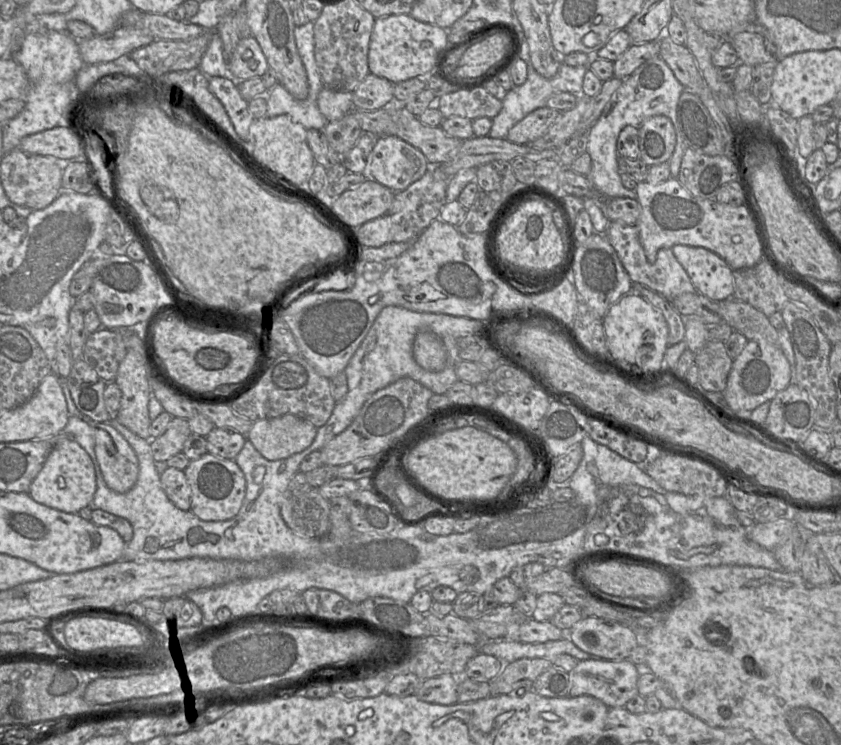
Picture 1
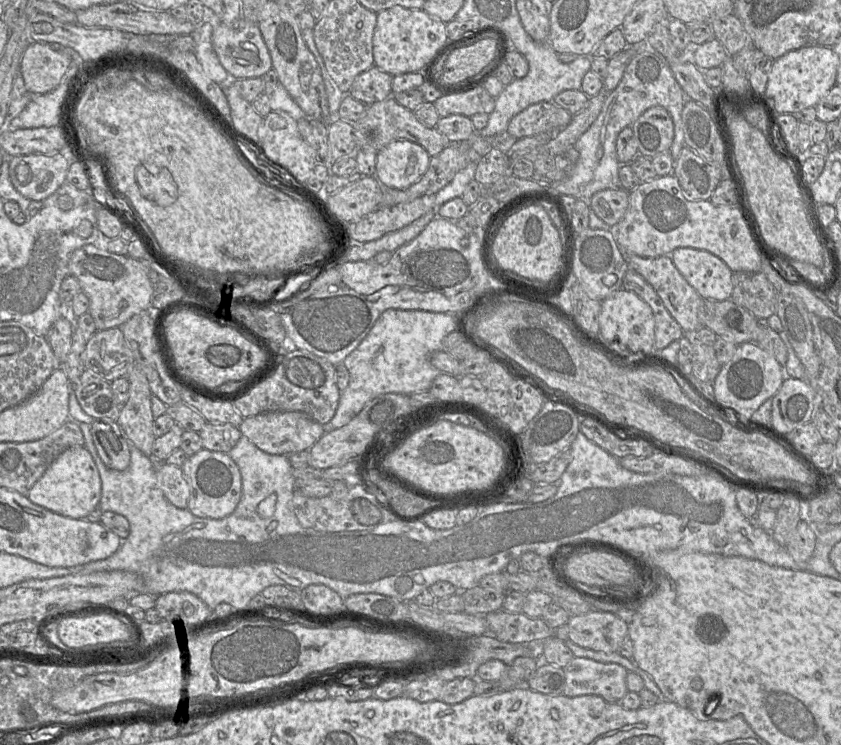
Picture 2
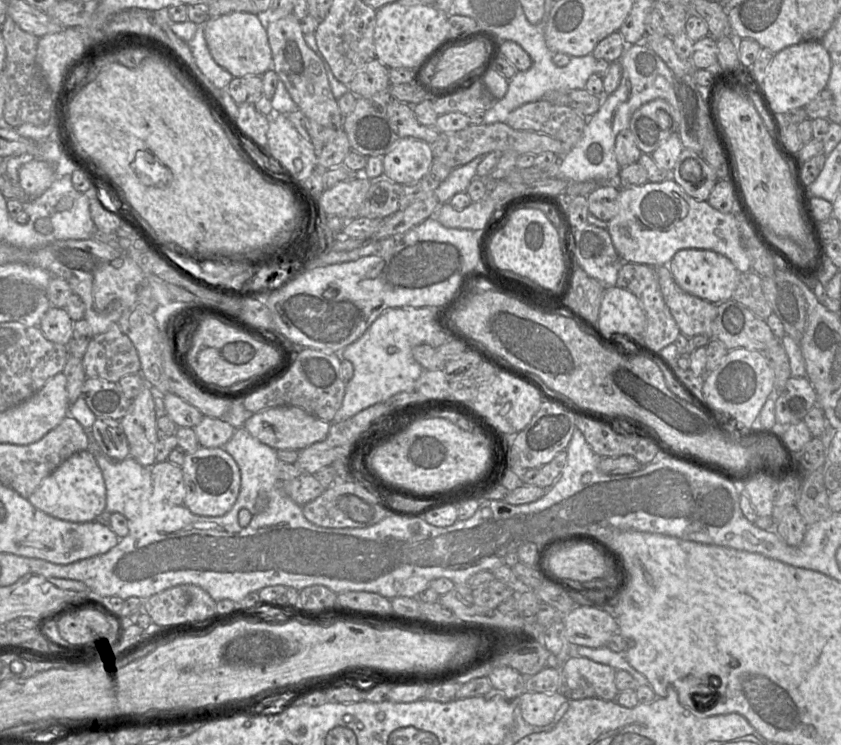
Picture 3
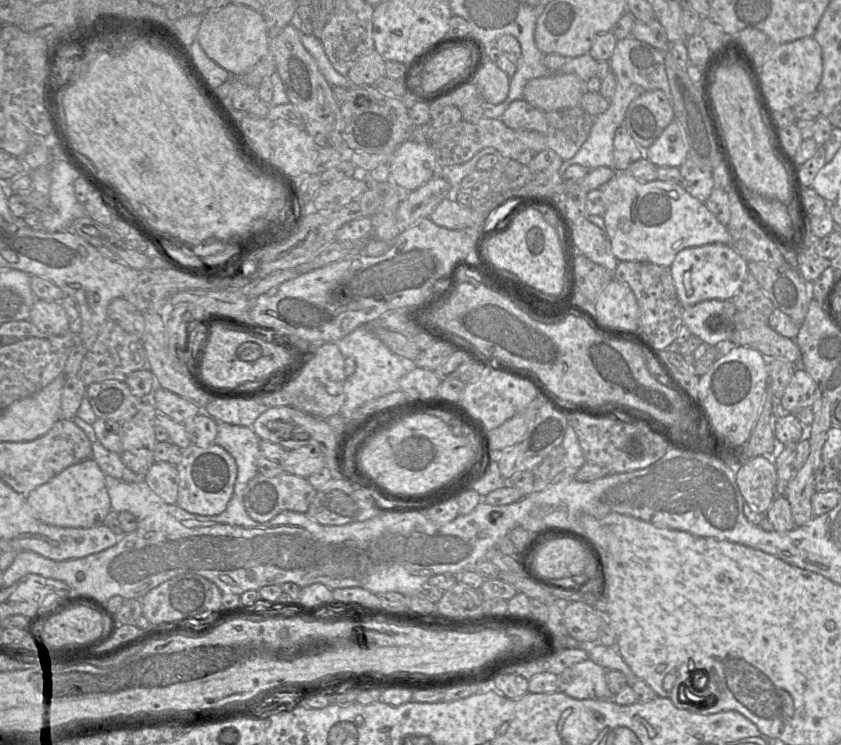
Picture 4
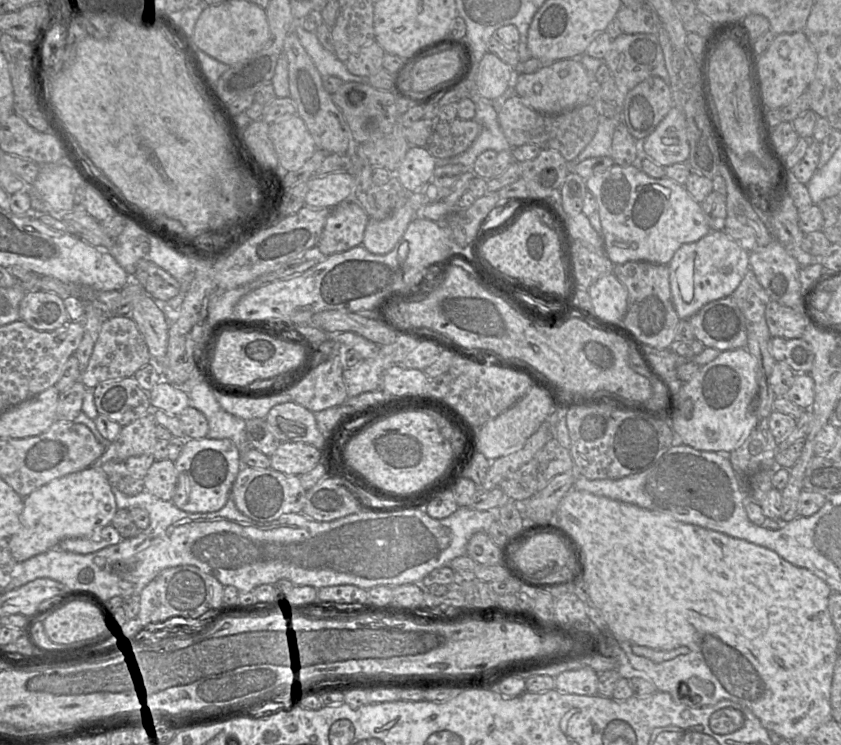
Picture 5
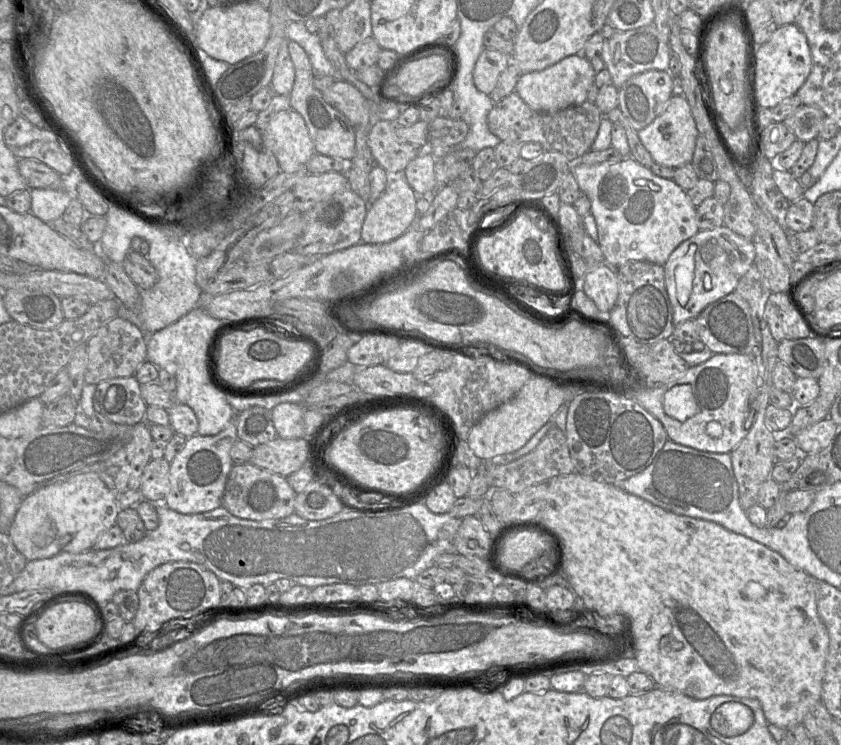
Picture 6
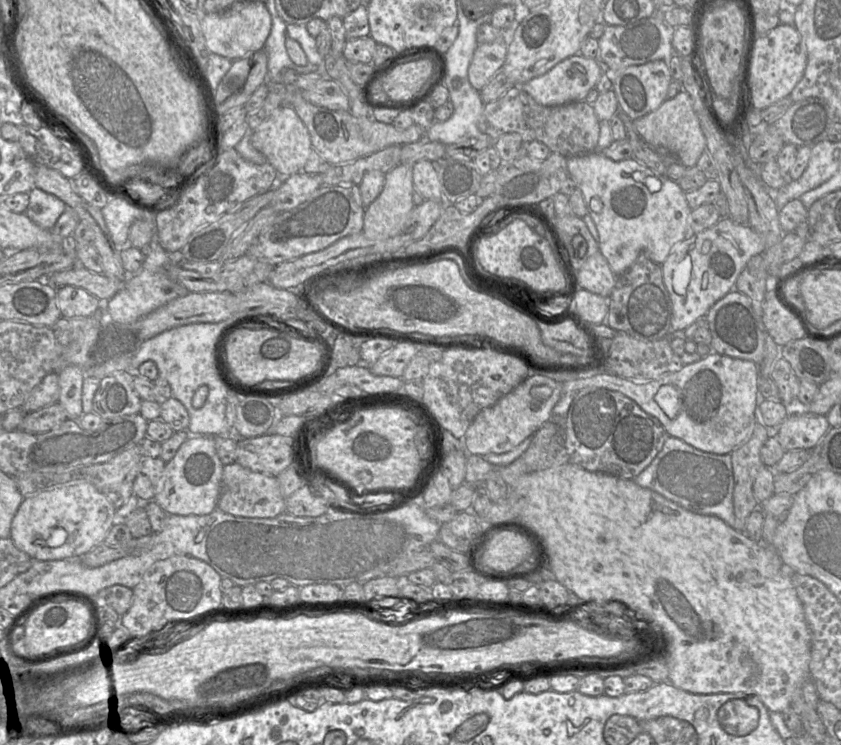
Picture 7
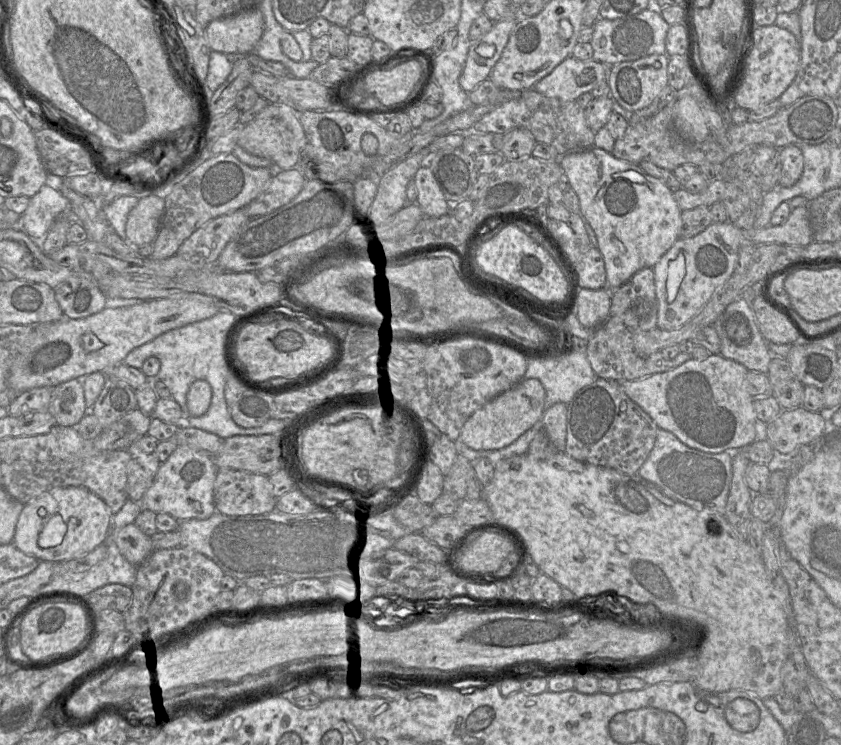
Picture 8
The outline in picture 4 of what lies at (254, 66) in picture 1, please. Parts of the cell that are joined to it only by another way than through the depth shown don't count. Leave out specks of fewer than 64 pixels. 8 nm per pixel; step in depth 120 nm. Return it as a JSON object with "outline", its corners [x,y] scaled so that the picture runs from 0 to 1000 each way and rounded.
{"outline":[[[271,5],[258,13],[246,13],[233,54],[245,74],[270,94],[276,103],[301,90],[320,68],[320,50],[312,17],[284,5]]]}

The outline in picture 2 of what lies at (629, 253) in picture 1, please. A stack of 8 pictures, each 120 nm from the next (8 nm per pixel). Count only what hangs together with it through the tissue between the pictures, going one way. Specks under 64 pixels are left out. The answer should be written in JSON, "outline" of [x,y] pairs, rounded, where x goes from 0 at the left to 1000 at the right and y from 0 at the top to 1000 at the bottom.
{"outline":[[[744,342],[744,353],[747,361],[751,361],[761,368],[778,387],[794,419],[815,447],[826,446],[832,439],[830,415],[836,400],[809,368],[797,342],[788,342],[779,346]]]}

